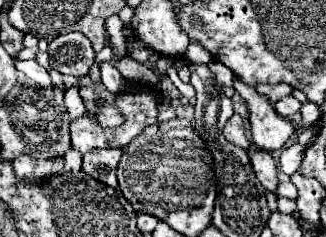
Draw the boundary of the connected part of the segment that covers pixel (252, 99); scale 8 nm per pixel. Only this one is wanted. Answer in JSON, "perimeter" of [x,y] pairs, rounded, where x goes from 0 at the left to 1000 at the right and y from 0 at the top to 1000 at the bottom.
{"perimeter":[[[718,333],[718,376],[761,435],[767,561],[779,612],[810,637],[859,629],[883,595],[883,578],[908,553],[908,527],[859,494],[840,460],[840,435],[804,392],[791,392],[779,367],[748,359],[736,333]]]}

